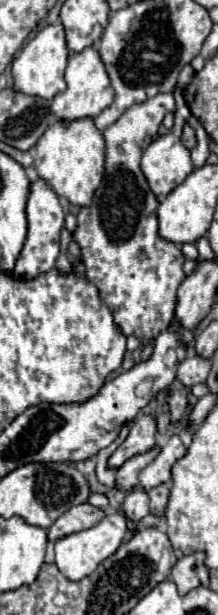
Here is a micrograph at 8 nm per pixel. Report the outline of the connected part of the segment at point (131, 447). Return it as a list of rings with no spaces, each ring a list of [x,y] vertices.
[[[144,414],[144,416],[140,416],[140,418],[136,418],[132,422],[128,438],[110,456],[108,468],[110,470],[118,470],[126,460],[152,450],[154,444],[156,444],[156,420],[150,414]]]

